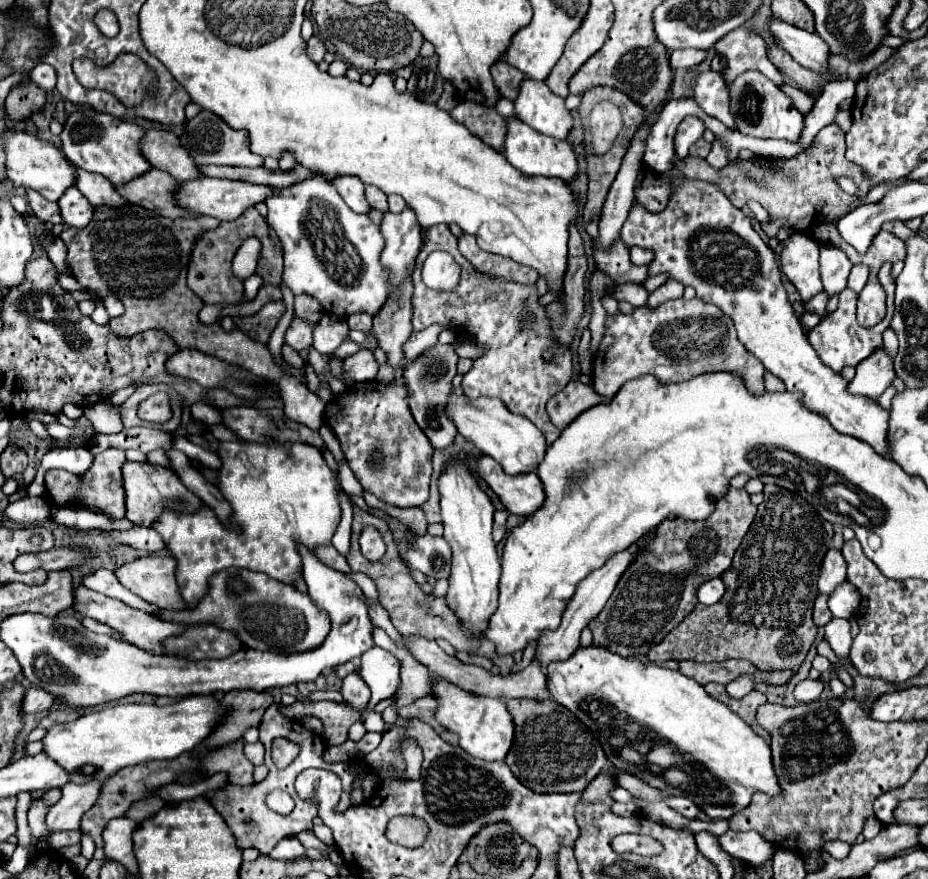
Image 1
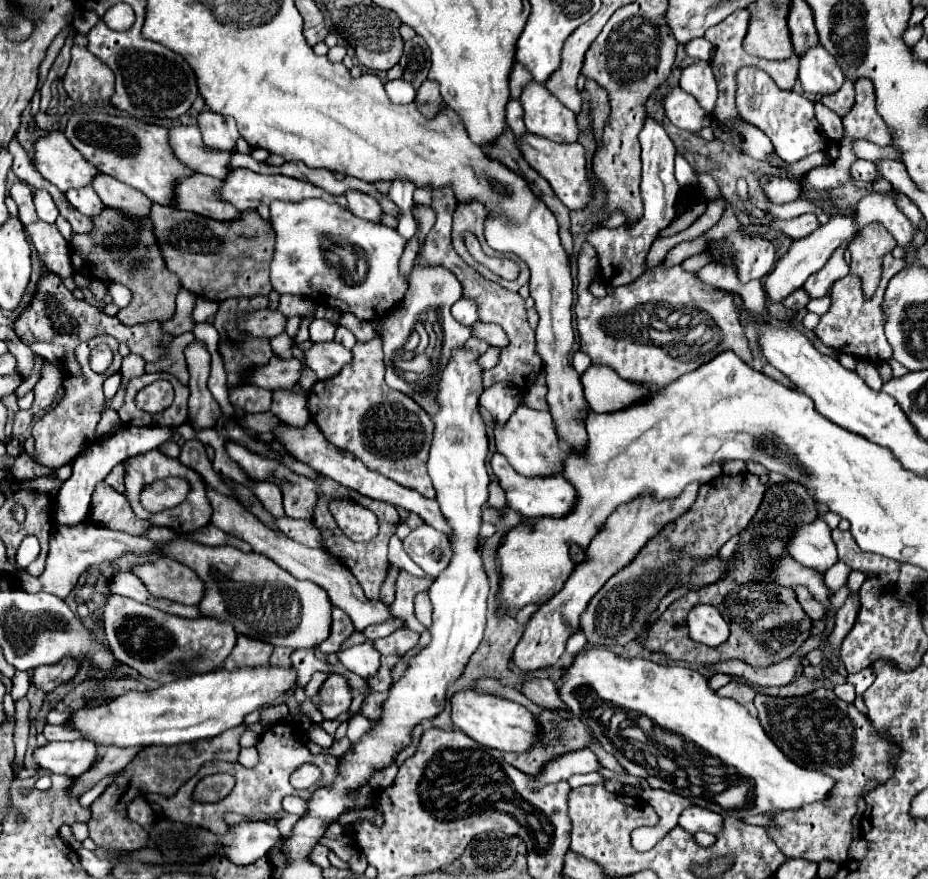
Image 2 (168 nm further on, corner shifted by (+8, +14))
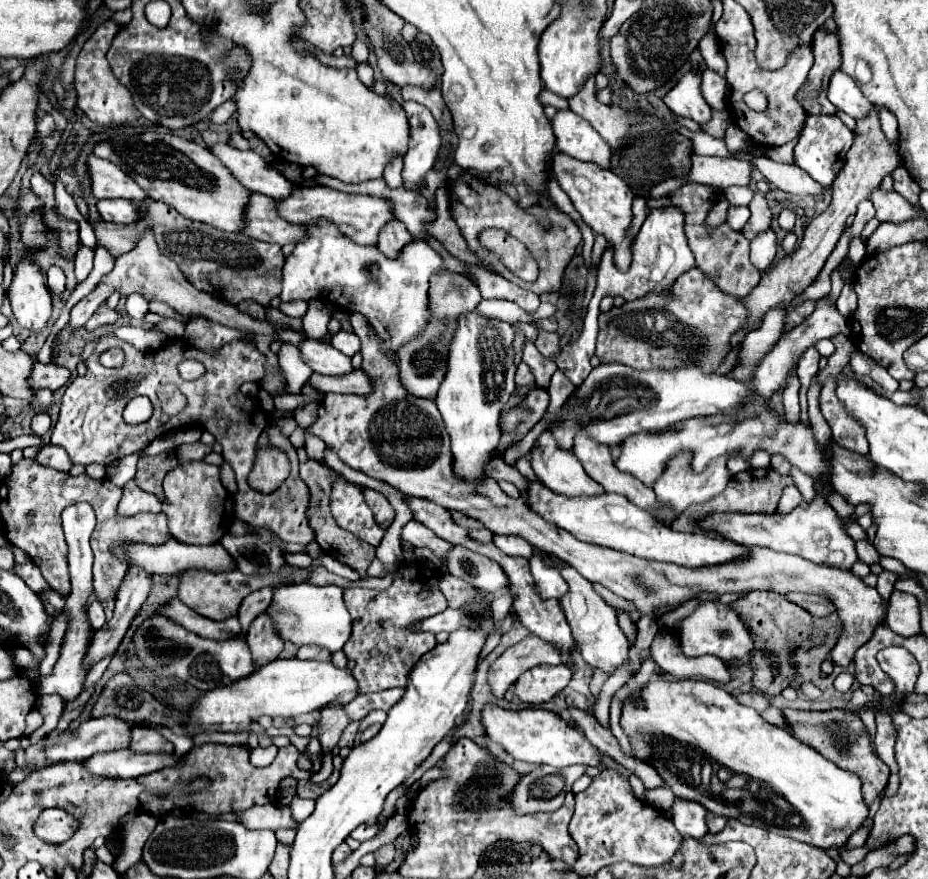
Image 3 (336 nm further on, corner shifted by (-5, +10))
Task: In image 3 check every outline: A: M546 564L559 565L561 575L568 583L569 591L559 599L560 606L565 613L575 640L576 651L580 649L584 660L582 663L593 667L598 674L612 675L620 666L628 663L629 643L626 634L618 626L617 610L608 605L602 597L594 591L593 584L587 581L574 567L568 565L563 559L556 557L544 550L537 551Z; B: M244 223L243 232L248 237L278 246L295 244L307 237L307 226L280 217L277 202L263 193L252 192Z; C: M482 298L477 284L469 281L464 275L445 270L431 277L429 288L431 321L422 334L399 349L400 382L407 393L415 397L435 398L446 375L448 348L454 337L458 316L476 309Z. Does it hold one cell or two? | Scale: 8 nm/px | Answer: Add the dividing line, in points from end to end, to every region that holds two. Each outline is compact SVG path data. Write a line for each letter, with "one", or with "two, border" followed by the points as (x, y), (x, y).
A: one
B: one
C: one

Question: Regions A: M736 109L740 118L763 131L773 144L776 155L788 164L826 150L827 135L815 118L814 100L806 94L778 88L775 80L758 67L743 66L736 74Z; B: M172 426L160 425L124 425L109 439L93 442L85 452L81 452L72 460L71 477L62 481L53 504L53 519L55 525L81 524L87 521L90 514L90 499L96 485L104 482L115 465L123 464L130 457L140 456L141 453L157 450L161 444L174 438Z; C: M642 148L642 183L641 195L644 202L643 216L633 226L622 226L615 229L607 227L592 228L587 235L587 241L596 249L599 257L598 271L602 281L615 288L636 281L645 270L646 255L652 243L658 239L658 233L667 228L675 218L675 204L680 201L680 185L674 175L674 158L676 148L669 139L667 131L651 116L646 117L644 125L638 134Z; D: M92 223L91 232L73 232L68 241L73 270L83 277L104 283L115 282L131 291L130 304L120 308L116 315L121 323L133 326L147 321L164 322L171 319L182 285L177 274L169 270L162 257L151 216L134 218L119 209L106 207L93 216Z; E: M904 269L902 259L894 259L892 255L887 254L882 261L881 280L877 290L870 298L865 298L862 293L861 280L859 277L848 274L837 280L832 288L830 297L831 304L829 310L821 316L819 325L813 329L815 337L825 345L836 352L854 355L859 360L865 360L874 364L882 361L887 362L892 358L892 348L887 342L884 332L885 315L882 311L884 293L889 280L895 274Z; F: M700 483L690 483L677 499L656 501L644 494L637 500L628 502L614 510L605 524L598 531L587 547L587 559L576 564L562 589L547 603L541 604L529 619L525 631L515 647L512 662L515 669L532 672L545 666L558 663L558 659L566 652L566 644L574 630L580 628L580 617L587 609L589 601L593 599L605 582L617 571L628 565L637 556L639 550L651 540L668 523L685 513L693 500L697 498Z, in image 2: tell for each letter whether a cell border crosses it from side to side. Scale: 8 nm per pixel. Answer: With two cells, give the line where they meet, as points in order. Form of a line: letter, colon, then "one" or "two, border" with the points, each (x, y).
A: one
B: one
C: one
D: one
E: one
F: one

